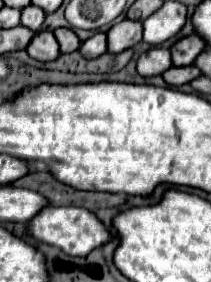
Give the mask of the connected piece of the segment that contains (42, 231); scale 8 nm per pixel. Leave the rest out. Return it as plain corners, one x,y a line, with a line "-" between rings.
52,205
44,207
32,219
32,223
28,223
28,227
32,237
44,243
50,243
54,247
60,247
66,255
72,255
72,257
86,257
90,251
112,241
112,233
104,227
104,223
96,217
96,213
82,207
52,207

